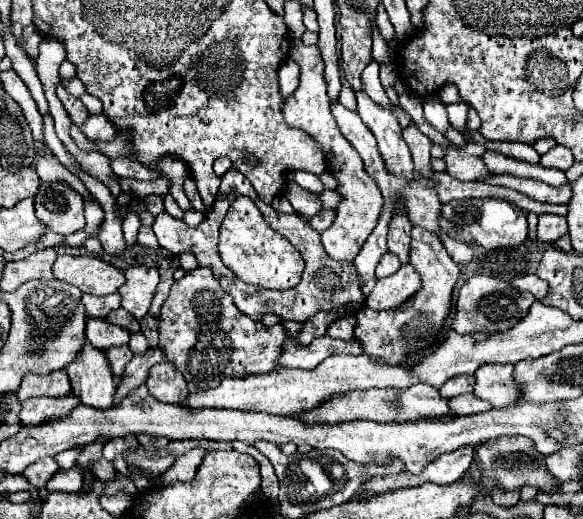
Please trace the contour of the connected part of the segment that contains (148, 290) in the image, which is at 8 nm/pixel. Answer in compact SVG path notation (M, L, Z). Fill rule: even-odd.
M134 265L126 269L126 283L118 289L122 307L136 319L142 319L152 303L158 285L158 269L150 265Z

